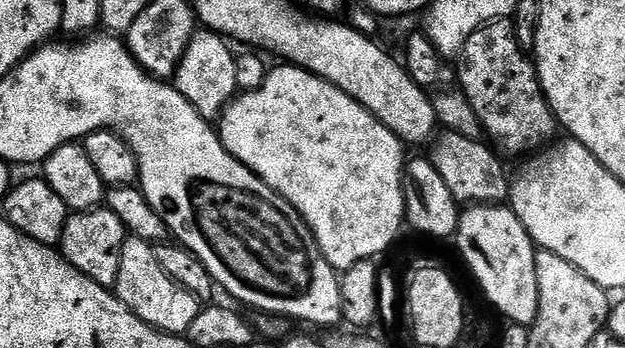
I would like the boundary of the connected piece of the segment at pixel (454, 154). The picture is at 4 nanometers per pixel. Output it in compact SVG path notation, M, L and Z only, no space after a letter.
M446 131L433 140L430 149L428 152L430 164L434 166L436 173L440 173L440 177L444 177L444 185L448 185L455 203L498 205L509 196L511 176L509 174L506 176L506 167L501 163L503 160L499 152L482 139L469 139L455 131Z

